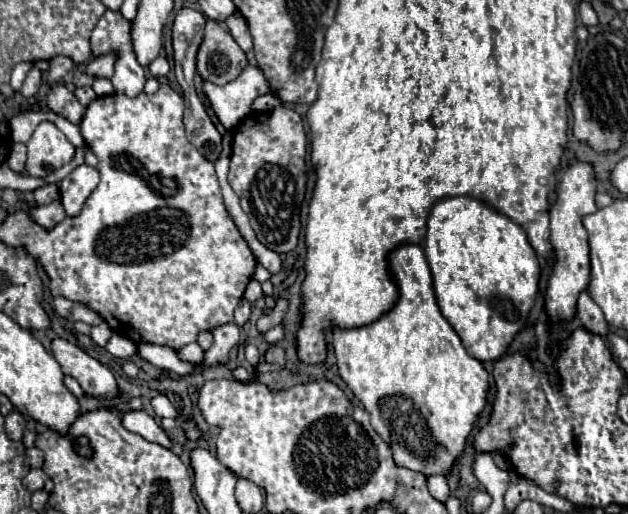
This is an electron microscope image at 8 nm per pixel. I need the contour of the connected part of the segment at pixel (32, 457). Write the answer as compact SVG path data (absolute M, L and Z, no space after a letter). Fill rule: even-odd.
M37 447L27 449L25 465L29 465L29 467L43 467L43 451L41 451L41 449L37 449Z

